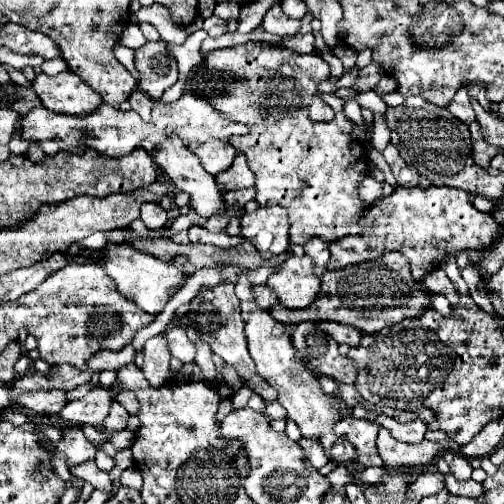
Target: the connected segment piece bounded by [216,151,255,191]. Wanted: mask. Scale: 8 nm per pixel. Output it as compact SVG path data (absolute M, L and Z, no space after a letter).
M240 151L236 153L236 159L234 159L232 167L228 171L220 173L216 179L218 179L218 185L222 187L222 191L254 187L255 183L255 175L249 169L244 153L240 153Z

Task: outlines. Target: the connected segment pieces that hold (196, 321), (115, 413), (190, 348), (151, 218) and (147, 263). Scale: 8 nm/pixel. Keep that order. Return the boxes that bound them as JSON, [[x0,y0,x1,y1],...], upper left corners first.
[[176,281,276,401],[106,401,130,433],[164,325,196,363],[140,203,168,231],[80,243,182,315]]

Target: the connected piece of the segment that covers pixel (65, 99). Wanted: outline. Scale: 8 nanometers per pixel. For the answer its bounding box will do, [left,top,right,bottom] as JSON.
[32,71,102,113]

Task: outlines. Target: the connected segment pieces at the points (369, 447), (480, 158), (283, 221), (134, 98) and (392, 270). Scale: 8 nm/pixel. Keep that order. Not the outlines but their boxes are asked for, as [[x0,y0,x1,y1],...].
[[334,417,382,467],[472,137,500,169],[240,205,290,259],[128,91,154,119],[270,253,432,333]]

